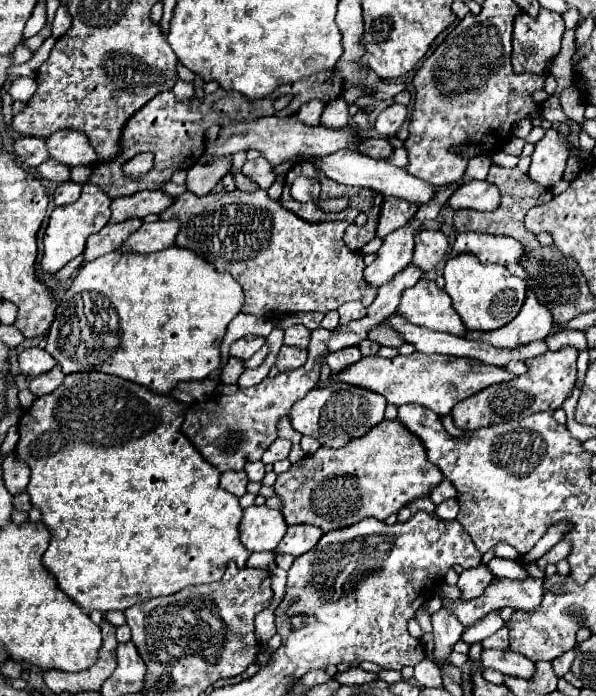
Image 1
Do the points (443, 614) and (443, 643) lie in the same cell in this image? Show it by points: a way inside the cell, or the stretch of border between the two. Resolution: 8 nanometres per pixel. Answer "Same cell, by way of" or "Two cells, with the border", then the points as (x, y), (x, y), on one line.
Same cell, by way of (442, 629)

